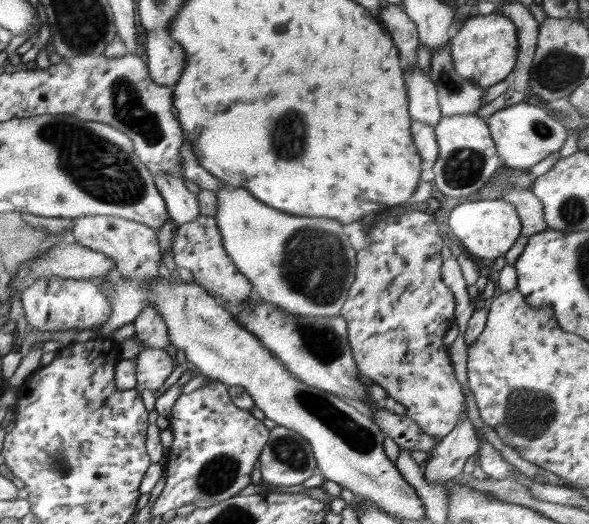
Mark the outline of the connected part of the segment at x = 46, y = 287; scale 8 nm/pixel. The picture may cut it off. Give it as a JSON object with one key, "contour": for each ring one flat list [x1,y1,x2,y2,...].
{"contour":[[58,276,40,278,20,295,28,328,43,333,68,329,95,329,102,326,108,314,112,312,106,295,100,291,95,281,88,279,66,279]]}

